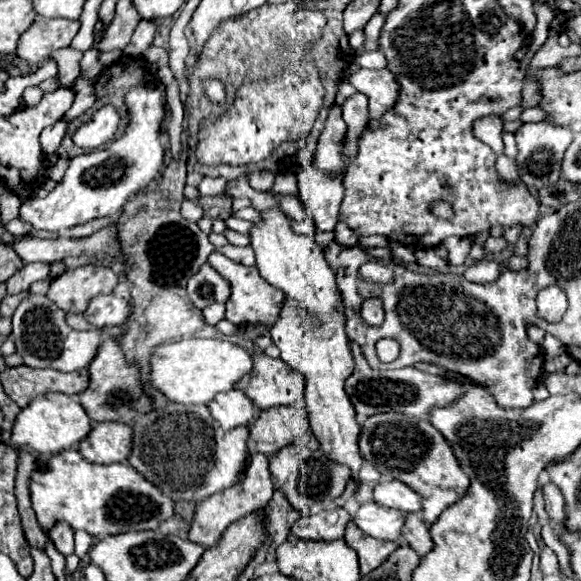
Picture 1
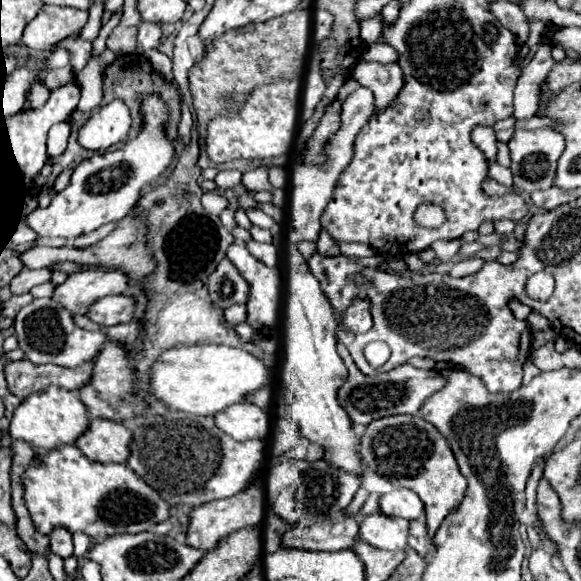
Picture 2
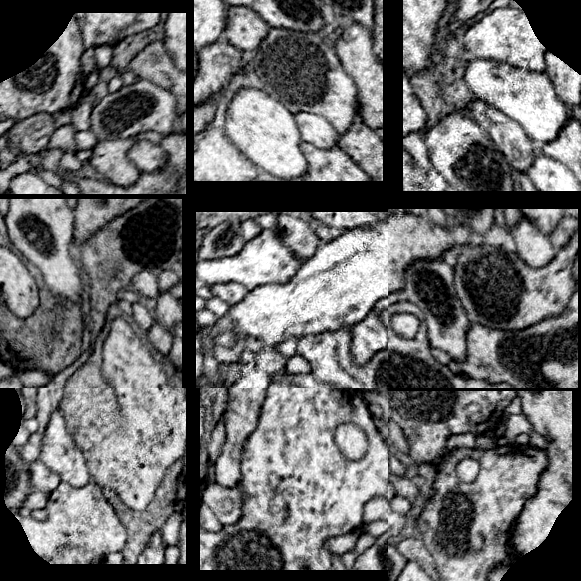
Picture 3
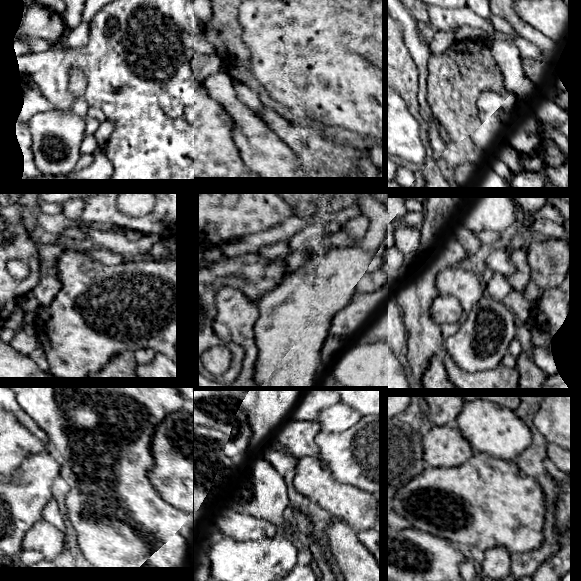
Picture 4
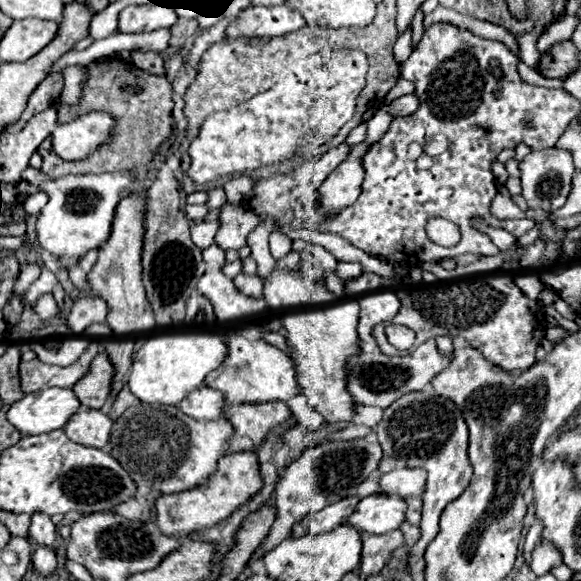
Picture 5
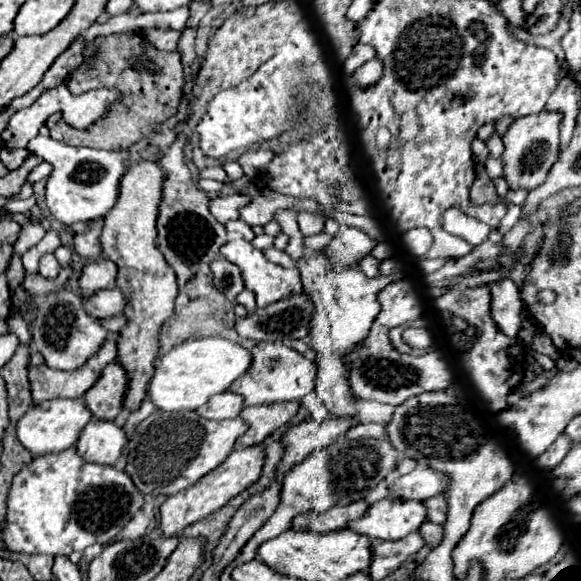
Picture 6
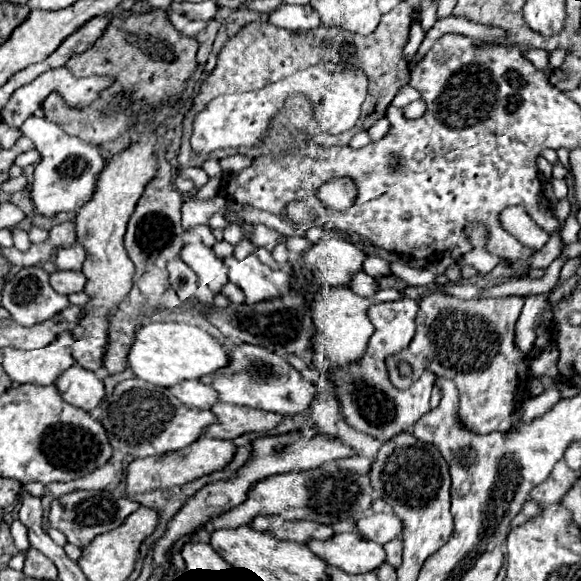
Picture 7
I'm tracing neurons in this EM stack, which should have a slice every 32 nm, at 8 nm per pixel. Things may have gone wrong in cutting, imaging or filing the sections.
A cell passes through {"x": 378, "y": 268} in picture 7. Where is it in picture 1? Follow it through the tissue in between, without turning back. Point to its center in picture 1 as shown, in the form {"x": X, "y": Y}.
{"x": 344, "y": 235}

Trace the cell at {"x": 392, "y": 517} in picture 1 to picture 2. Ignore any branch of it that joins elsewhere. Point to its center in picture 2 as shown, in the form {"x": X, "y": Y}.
{"x": 383, "y": 533}

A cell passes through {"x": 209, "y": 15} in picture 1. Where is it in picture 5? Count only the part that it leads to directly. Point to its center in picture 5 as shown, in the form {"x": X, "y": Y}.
{"x": 260, "y": 22}

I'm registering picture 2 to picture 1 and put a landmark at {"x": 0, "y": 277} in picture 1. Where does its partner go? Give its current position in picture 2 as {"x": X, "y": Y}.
{"x": 1, "y": 282}

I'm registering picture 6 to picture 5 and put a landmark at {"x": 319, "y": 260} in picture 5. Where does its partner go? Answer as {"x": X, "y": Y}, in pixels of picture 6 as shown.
{"x": 353, "y": 241}

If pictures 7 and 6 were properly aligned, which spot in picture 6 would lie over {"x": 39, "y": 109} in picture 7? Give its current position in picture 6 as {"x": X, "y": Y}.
{"x": 42, "y": 127}

